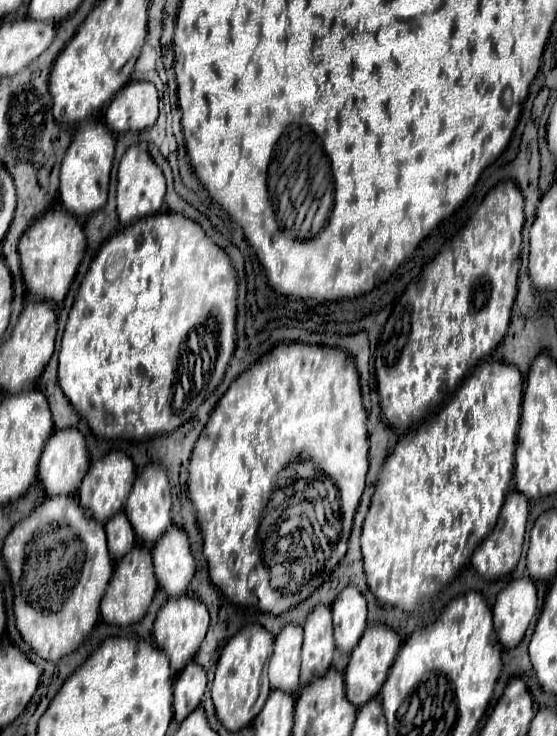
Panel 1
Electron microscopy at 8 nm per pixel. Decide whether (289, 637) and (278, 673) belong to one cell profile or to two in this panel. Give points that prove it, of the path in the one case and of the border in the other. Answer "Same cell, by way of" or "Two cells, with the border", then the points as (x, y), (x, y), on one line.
Same cell, by way of (281, 655)

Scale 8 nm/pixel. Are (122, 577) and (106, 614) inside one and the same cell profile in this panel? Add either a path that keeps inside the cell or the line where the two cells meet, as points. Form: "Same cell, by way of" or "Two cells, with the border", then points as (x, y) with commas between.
Same cell, by way of (111, 595)

